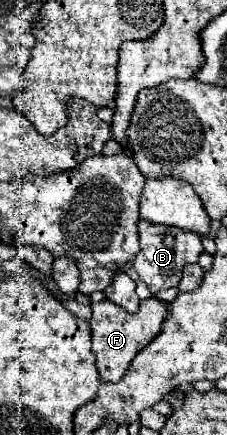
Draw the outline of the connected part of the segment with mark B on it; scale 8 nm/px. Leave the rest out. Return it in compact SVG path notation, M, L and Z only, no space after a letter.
M139 220L139 240L141 240L141 252L135 256L133 266L139 274L139 278L149 286L151 294L177 286L181 280L183 268L187 264L197 262L199 254L203 252L201 236L197 232L179 230L175 226L159 226L159 224L151 224L147 220Z

